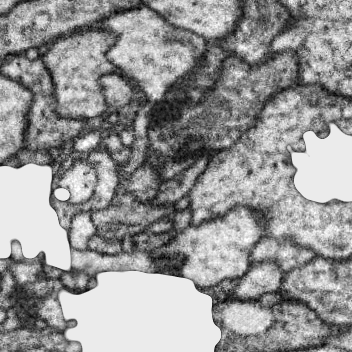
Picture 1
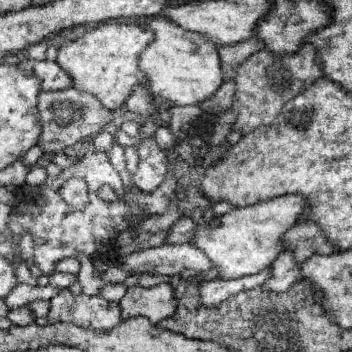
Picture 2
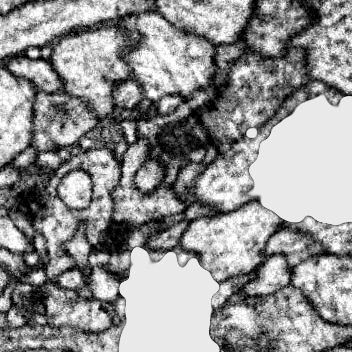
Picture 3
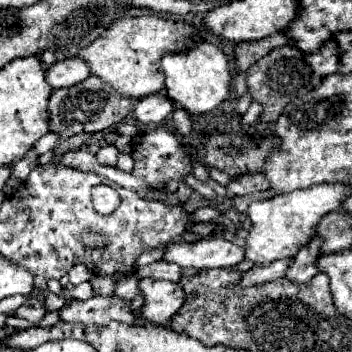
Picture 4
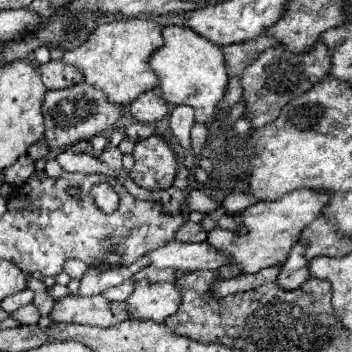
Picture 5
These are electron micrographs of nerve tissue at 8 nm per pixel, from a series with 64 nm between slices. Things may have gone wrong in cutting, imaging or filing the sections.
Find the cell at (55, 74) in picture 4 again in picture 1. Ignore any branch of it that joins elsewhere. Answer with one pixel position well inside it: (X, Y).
(31, 73)

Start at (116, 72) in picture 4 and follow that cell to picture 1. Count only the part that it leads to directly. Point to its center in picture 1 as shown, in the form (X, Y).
(76, 63)

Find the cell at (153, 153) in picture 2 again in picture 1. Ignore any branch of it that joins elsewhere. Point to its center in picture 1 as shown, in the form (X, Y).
(144, 184)

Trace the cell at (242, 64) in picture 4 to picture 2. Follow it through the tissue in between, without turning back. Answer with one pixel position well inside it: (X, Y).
(231, 57)

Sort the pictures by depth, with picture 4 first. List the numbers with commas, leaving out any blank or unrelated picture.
4, 5, 2, 3, 1

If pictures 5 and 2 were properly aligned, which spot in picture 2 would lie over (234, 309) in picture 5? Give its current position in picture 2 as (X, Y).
(234, 309)

